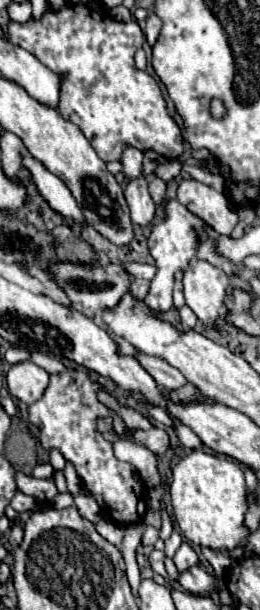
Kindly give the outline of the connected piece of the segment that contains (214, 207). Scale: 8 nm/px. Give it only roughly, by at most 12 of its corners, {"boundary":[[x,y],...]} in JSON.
{"boundary":[[182,180],[178,202],[218,234],[238,224],[226,194]]}

